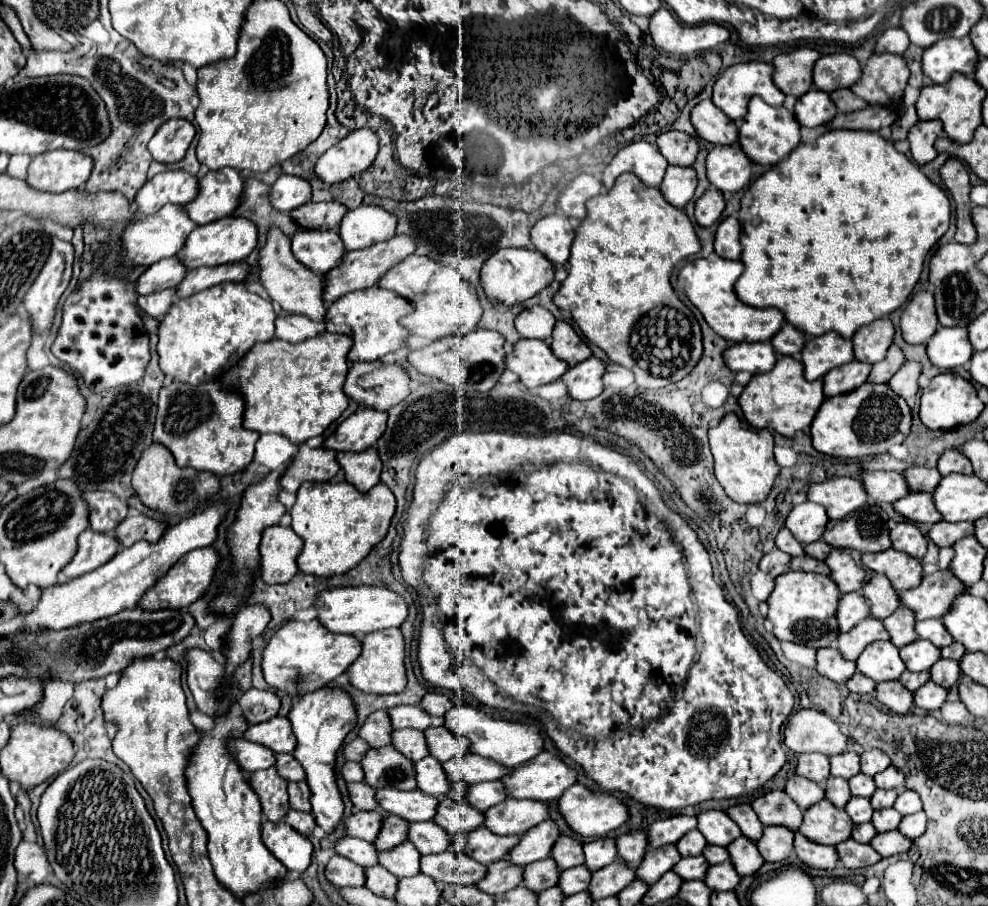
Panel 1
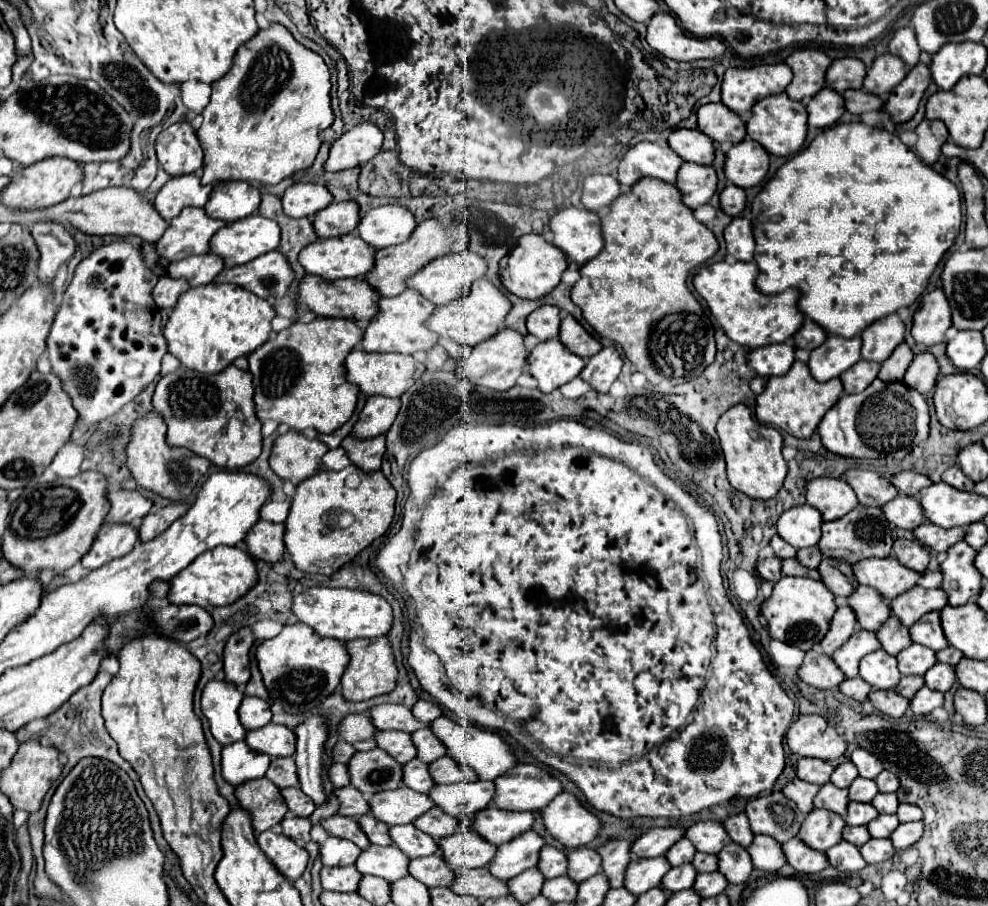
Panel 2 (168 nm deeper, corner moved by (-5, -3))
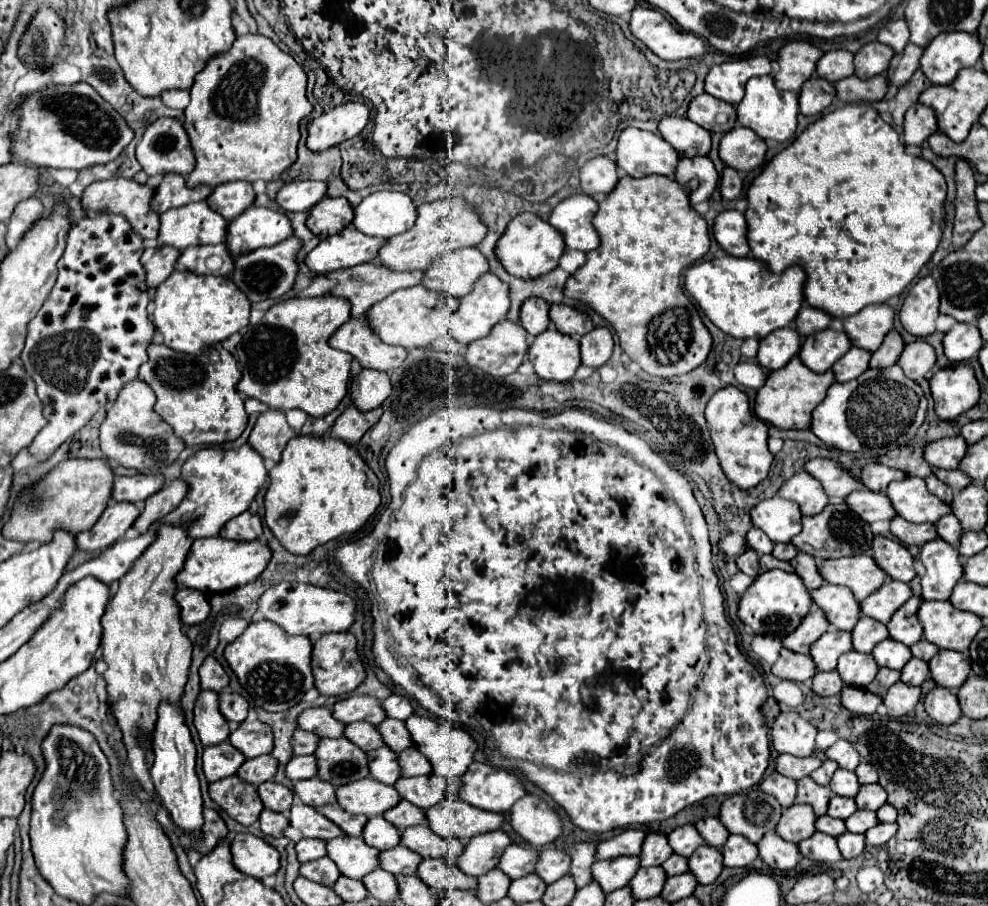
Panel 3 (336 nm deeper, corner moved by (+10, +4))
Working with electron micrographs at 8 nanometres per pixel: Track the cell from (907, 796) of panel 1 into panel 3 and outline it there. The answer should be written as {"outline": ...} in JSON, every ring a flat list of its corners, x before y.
{"outline":[[884,804,876,814,878,814,878,822,896,822,898,810,892,804]]}

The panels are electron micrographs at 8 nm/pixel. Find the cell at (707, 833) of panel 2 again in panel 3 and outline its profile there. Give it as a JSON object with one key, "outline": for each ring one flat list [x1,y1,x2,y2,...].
{"outline":[[684,824,668,834,668,842,676,854,688,858,688,856,692,856,692,852,698,846,704,844,704,838,700,836,700,832,696,830,694,824]]}

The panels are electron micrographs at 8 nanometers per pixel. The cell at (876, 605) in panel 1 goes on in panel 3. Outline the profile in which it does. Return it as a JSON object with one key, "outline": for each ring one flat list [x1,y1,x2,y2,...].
{"outline":[[822,584,818,590,810,594,812,600,826,612,832,628,852,630,860,620,862,608,848,588,838,584]]}

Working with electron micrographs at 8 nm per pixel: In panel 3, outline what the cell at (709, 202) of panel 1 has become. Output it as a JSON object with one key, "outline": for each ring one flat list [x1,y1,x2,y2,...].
{"outline":[[724,168,718,188,720,188,720,194,722,194,724,200,736,200,742,192,742,178,738,176,736,170]]}

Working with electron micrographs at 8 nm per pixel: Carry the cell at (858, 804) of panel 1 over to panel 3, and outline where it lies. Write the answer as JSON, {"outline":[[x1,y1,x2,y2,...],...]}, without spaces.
{"outline":[[832,796,830,798,830,806,828,806,828,816,832,818,840,818,846,820,848,816,852,816,858,810,854,798,840,798,840,796]]}

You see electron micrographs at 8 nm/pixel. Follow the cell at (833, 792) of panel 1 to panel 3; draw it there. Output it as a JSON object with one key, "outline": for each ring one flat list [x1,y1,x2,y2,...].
{"outline":[[804,778,798,782,798,794,796,802,798,804,810,804,816,812,816,816,824,816,828,810,832,790,828,786,816,784,812,778]]}

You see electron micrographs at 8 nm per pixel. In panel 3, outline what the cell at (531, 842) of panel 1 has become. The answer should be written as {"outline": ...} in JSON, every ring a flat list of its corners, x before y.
{"outline":[[502,830,474,836,464,846,464,852,458,858,454,858,454,864,460,866,462,872,478,878,498,866,504,848,510,844,512,844,512,838]]}

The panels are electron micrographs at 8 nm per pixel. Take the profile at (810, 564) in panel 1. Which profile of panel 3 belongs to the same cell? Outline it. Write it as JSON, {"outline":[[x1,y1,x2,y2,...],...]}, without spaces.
{"outline":[[766,554,766,556,760,558,760,568,762,568,762,572,772,570,772,568,780,568,780,570,784,570,784,572,794,572,794,568,790,566,790,562,778,560,778,558,774,558,772,554]]}

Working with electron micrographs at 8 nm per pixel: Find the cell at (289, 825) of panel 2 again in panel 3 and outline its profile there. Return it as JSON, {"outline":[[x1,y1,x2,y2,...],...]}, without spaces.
{"outline":[[268,808,262,810,260,814,260,830,266,834,266,836,274,836,274,838,280,838,284,836,284,830,290,826,290,820,286,814,280,814,280,812,272,812]]}

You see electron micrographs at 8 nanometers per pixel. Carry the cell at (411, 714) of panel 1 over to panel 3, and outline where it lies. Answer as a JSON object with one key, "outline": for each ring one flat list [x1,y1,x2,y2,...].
{"outline":[[350,696,334,704,334,716,344,724,364,720,378,726,386,718,386,712,374,696]]}

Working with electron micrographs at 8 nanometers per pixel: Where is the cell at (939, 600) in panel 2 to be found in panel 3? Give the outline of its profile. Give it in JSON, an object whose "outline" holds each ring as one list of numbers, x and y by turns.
{"outline":[[888,580,880,590,862,600,860,608,864,616,870,616,882,624,888,624,892,614,912,596,912,588,906,582]]}

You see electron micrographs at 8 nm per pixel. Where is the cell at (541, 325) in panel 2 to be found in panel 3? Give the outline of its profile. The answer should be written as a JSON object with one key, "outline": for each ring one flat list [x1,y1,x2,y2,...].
{"outline":[[528,298,524,300,522,308,520,308,520,324,526,328,528,334,538,336,540,332,544,332,550,324,548,320,548,304,544,304,544,300,538,298]]}

